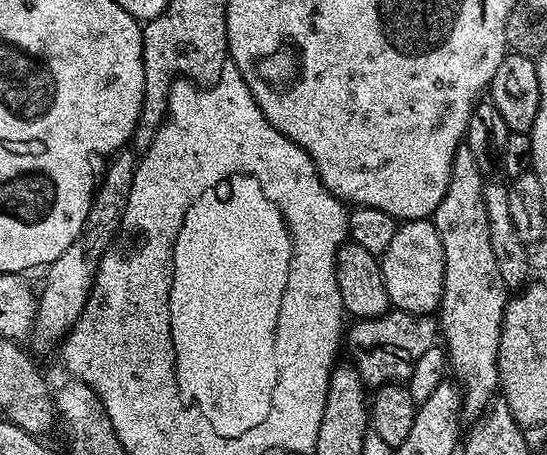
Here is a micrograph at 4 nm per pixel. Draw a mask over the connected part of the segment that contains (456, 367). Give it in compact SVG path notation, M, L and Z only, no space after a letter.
M463 143L458 146L452 175L448 183L448 191L444 191L444 199L440 199L440 207L436 207L432 218L436 231L440 235L440 243L444 247L446 270L444 271L444 291L440 306L440 337L448 354L448 365L462 391L463 414L481 418L490 408L499 392L498 383L498 340L502 330L502 320L508 300L508 290L500 271L496 267L496 259L492 256L492 243L488 240L488 211L484 211L484 171L476 163L476 157Z

